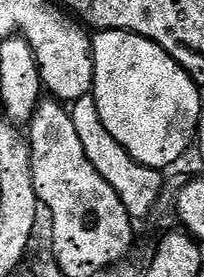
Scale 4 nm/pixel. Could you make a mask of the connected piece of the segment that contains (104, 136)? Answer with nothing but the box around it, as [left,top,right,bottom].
[70,94,164,222]

